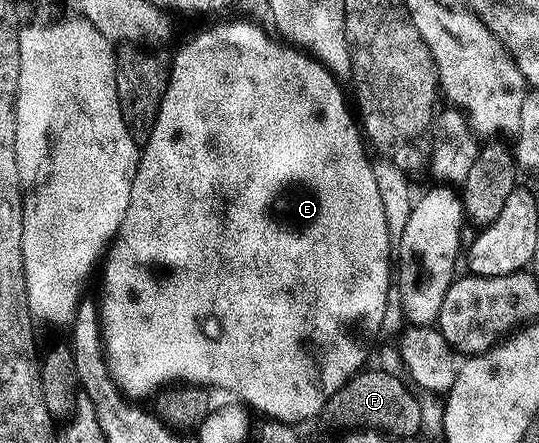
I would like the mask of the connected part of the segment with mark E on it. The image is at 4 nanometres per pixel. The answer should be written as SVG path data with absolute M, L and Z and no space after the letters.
M221 21L221 22L219 22L219 23L218 23L218 25L213 25L213 26L211 26L211 27L210 27L210 29L205 29L205 30L203 30L203 31L202 31L202 33L197 33L197 34L195 34L195 35L194 35L194 37L193 37L193 38L191 38L191 39L190 39L190 41L189 41L189 42L187 42L187 43L186 43L186 45L185 45L185 46L183 46L183 47L182 47L182 49L181 49L181 50L179 50L179 51L178 51L178 53L177 53L177 54L175 54L175 55L174 55L174 57L173 57L173 61L172 61L172 57L171 57L171 68L170 68L170 71L169 71L169 86L168 86L168 87L167 87L167 91L166 91L166 92L165 92L165 94L164 94L164 95L163 95L163 103L162 103L162 104L161 104L161 106L160 106L160 107L159 107L159 115L158 115L158 116L157 116L157 118L156 118L156 119L155 119L155 127L154 127L154 128L153 128L153 130L152 130L152 131L151 131L151 135L150 135L150 136L149 136L149 140L148 140L148 141L146 141L146 142L144 142L144 145L143 145L143 148L142 148L142 149L141 149L141 161L140 161L140 163L138 163L138 165L137 165L137 170L136 170L136 171L135 171L135 179L134 179L134 180L133 180L133 186L132 186L132 187L131 187L131 199L130 199L130 200L129 200L129 206L128 206L128 207L127 207L127 211L126 211L126 212L125 212L125 218L124 218L124 220L122 220L122 221L121 221L121 223L120 223L120 225L119 225L119 226L118 226L118 228L117 228L117 233L116 233L116 236L115 236L115 237L113 237L113 239L112 239L112 241L111 241L111 244L110 244L110 245L109 245L109 246L108 246L108 249L107 249L107 256L106 256L106 257L105 257L105 258L104 258L104 261L105 261L105 260L106 260L106 261L105 261L105 278L103 278L103 279L102 279L102 281L101 281L101 297L100 297L100 296L99 296L99 320L100 320L100 322L101 322L101 339L102 339L102 342L103 342L103 348L104 348L104 350L105 350L105 360L106 360L106 361L108 361L108 363L109 363L109 374L111 374L111 376L112 376L112 377L113 377L113 381L114 381L114 383L115 383L115 384L116 384L116 385L117 385L117 387L118 387L118 389L120 389L120 390L121 390L121 392L122 392L122 393L124 393L124 394L125 394L125 396L126 396L126 397L128 397L128 398L130 398L130 399L145 399L145 398L141 398L141 397L149 397L149 396L150 396L150 397L149 397L149 398L152 398L152 397L153 397L153 396L154 396L154 394L156 394L156 393L157 393L157 392L158 392L158 390L160 390L160 389L161 389L161 388L162 388L162 387L165 387L165 386L168 386L168 385L169 385L169 384L170 384L170 383L188 383L188 384L190 384L190 385L195 385L195 386L198 386L198 387L212 387L212 388L213 388L213 389L214 389L214 390L216 390L216 389L215 389L215 388L217 388L217 389L226 389L226 391L227 391L227 392L229 392L229 393L234 393L234 395L235 395L235 396L237 396L237 397L234 397L234 398L236 398L236 400L237 400L237 401L238 401L238 402L241 402L241 403L244 403L244 404L245 404L245 405L246 405L246 406L248 406L248 408L249 408L249 409L250 409L250 410L253 410L253 411L256 411L256 409L258 409L258 411L259 411L259 412L261 412L261 413L266 413L266 414L265 414L265 415L264 415L264 416L265 416L265 417L266 417L266 418L269 418L269 419L272 419L272 420L275 420L275 421L283 421L283 422L286 422L286 423L294 423L294 422L293 422L293 421L305 421L305 420L307 420L307 419L308 419L308 417L313 417L313 416L315 416L315 415L316 415L316 413L317 413L317 416L318 416L318 414L320 414L320 413L321 413L321 412L322 412L322 410L324 410L324 407L325 407L325 405L326 405L326 404L327 404L327 403L328 403L328 401L329 401L329 400L331 400L331 398L333 398L333 396L334 396L334 395L336 395L336 394L337 394L337 393L338 393L338 391L340 391L340 390L341 390L341 389L342 389L342 388L343 388L343 386L344 386L344 385L346 385L346 383L348 383L348 382L349 382L349 381L350 381L350 380L351 380L351 378L353 378L353 377L354 377L354 376L355 376L355 375L356 375L356 374L357 374L357 373L360 373L360 372L362 372L362 370L364 370L364 369L365 369L365 368L366 368L366 365L367 365L367 362L365 362L365 360L367 360L367 359L368 359L368 357L369 357L369 348L371 348L371 347L372 347L372 345L373 345L373 340L375 340L375 339L376 339L376 337L379 337L379 334L380 334L380 333L381 333L381 324L382 324L382 323L383 323L383 311L387 311L387 295L388 295L388 294L389 294L389 292L391 292L391 236L390 236L390 234L389 234L389 231L388 231L388 225L387 225L387 218L386 218L386 216L385 216L385 215L384 215L384 209L383 209L383 201L382 201L382 199L380 199L380 197L379 197L379 188L378 188L378 184L377 184L377 183L376 183L376 179L375 179L375 171L374 171L374 170L373 170L373 164L374 164L374 162L373 162L373 161L372 161L372 160L371 160L371 158L370 158L370 159L369 159L369 157L368 157L368 155L367 155L367 154L365 154L365 149L366 149L366 150L367 150L367 141L366 141L366 138L365 138L365 137L364 137L364 136L363 136L363 130L362 130L362 128L361 128L361 126L360 126L360 124L359 124L359 121L358 121L358 118L357 118L357 117L356 117L356 116L355 116L355 113L354 113L354 110L353 110L353 109L352 109L352 108L351 108L351 101L350 101L350 98L349 98L349 101L348 101L348 99L347 99L347 98L345 98L345 93L344 93L344 91L343 91L343 90L341 90L341 87L343 87L343 85L342 85L342 82L341 82L341 81L340 81L340 80L338 80L338 79L337 79L337 78L335 78L335 77L333 77L333 75L332 75L332 73L331 73L331 71L329 71L329 70L328 70L328 68L327 68L327 67L326 67L326 66L325 66L325 65L324 65L324 63L323 63L323 62L321 62L321 61L319 61L319 60L317 60L317 59L316 59L316 58L315 58L315 56L313 56L313 55L310 55L310 54L309 54L309 53L308 53L308 52L306 52L306 50L305 50L305 49L303 49L303 48L298 48L298 47L294 47L294 46L293 46L293 45L292 45L292 44L289 44L289 43L286 43L286 42L285 42L285 41L284 41L284 40L281 40L281 39L276 39L276 40L277 40L277 41L272 41L272 39L271 39L271 38L269 38L269 37L268 37L268 35L267 35L267 34L265 34L265 29L264 29L264 27L263 27L263 26L261 26L261 25L256 25L256 23L255 23L255 22L253 22L253 21Z

